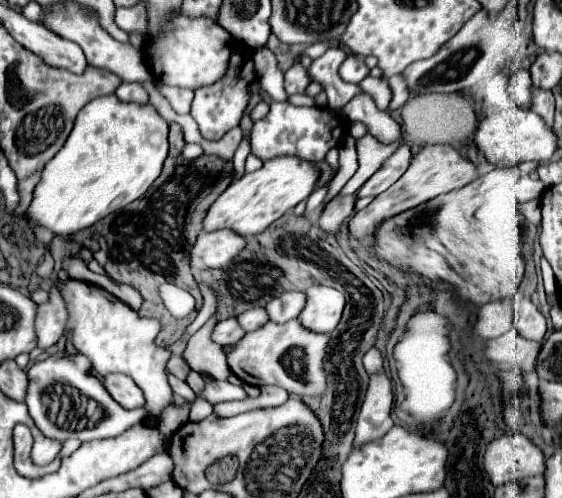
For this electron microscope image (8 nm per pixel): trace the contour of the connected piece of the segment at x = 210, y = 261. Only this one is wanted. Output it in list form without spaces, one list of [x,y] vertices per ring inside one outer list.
[[[233,229],[203,231],[191,249],[191,267],[197,269],[217,269],[225,267],[235,255],[239,255],[247,245],[247,239]]]

